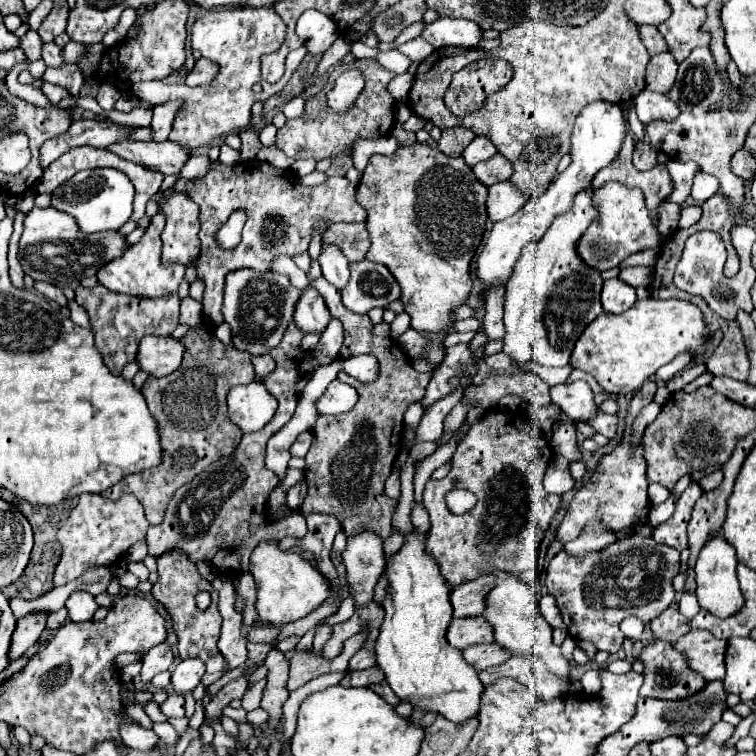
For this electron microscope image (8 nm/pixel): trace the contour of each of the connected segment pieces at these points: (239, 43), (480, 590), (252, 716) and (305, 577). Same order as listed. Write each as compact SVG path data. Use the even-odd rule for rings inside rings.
M232 8L216 10L200 16L192 26L192 48L200 50L212 62L220 64L220 76L216 84L189 87L184 84L166 84L162 81L144 81L131 86L131 94L152 104L164 104L170 100L182 100L182 106L174 114L174 124L168 140L184 146L186 150L196 150L212 144L218 136L232 130L246 128L250 124L250 110L254 102L268 100L272 94L280 92L290 80L298 64L286 64L284 78L276 84L268 84L260 76L260 58L280 48L286 38L286 28L280 16L272 8ZM260 84L262 90L256 94L252 88Z
M484 574L468 584L458 584L450 590L450 604L454 608L454 618L480 616L484 612L484 594L492 588L492 576Z
M260 707L247 713L247 721L253 724L254 734L258 739L261 735L260 724L267 722L268 719L268 713Z
M264 540L256 546L256 550L250 556L250 574L254 576L254 582L256 582L256 604L254 606L256 606L256 614L258 614L252 628L264 628L264 626L280 628L298 618L304 618L306 614L316 610L328 598L328 580L324 580L324 576L320 576L320 572L308 560L298 556L298 552L280 550L278 540Z

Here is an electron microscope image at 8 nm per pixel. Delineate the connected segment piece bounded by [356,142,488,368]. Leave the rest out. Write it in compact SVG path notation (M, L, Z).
M416 142L412 148L398 148L392 156L374 154L364 170L356 196L368 212L366 224L372 246L366 258L388 266L390 274L396 278L404 312L410 316L410 326L422 332L430 342L422 358L432 368L436 368L444 358L442 340L446 336L446 330L454 326L452 312L466 302L472 290L470 262L486 230L488 188L476 180L472 168L464 164L462 156L452 158L442 154L438 148L432 148L428 144L422 146Z

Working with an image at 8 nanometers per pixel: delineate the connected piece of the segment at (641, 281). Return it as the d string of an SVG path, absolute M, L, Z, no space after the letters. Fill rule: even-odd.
M648 266L624 268L624 270L620 272L620 278L622 278L626 284L634 286L634 288L638 288L638 286L648 288L650 282L652 282L652 268L648 268Z

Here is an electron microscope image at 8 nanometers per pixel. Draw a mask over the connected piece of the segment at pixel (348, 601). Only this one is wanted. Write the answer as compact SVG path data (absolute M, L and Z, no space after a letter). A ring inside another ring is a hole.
M348 596L348 598L342 600L340 610L338 610L336 614L332 614L330 618L326 618L326 620L320 622L320 624L330 624L330 626L334 626L334 624L340 624L340 622L346 622L352 614L354 614L354 598Z

